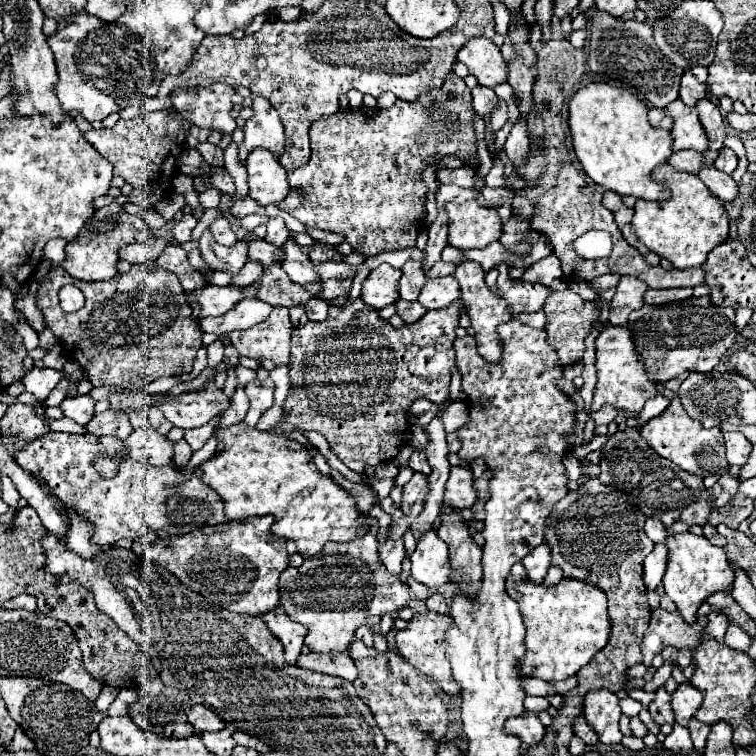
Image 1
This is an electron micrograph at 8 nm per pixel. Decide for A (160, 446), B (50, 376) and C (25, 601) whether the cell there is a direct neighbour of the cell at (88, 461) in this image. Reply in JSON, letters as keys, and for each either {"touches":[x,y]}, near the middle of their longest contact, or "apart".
{"A":{"touches":[139,460]},"B":"apart","C":"apart"}

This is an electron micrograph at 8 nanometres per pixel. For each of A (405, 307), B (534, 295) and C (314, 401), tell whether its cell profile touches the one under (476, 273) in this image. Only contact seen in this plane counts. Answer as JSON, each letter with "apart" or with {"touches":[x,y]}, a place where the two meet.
{"A":"apart","B":{"touches":[506,303]},"C":{"touches":[463,306]}}

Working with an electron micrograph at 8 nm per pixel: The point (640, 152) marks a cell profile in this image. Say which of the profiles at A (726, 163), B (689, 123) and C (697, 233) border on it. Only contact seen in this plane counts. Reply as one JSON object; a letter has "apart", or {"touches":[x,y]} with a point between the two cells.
{"A":"apart","B":{"touches":[671,140]},"C":{"touches":[657,183]}}

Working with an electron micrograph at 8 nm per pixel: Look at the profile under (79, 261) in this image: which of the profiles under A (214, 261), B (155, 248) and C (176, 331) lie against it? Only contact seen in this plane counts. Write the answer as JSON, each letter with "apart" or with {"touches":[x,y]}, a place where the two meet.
{"A":"apart","B":{"touches":[131,243]},"C":{"touches":[85,280]}}

